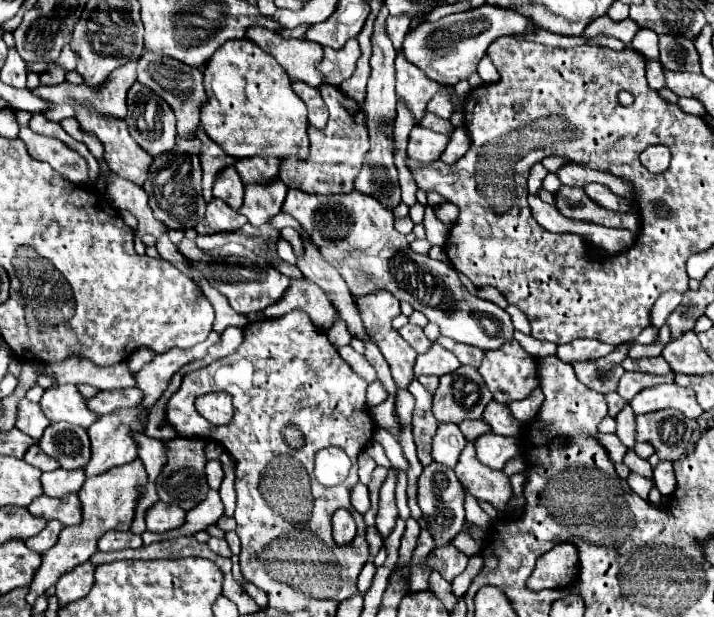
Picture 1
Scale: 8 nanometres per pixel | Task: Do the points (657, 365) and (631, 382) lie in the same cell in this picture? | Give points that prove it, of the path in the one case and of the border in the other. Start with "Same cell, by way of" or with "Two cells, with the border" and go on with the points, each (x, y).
Two cells, with the border (625, 372), (642, 372), (659, 376), (667, 375), (668, 373), (672, 372)

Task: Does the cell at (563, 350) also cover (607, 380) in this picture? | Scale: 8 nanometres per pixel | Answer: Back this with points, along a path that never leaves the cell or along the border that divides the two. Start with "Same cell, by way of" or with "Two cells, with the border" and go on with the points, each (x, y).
Two cells, with the border (572, 364), (575, 362), (586, 362), (601, 359), (602, 357), (608, 356), (610, 353), (613, 353), (617, 349), (617, 346)

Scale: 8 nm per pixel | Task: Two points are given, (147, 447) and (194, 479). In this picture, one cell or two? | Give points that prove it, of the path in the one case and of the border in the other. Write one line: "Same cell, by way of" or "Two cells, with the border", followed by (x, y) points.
Two cells, with the border (155, 484), (156, 479), (158, 478), (160, 471), (162, 470), (162, 467), (164, 467), (165, 462), (167, 461), (165, 446), (163, 446), (162, 441)

